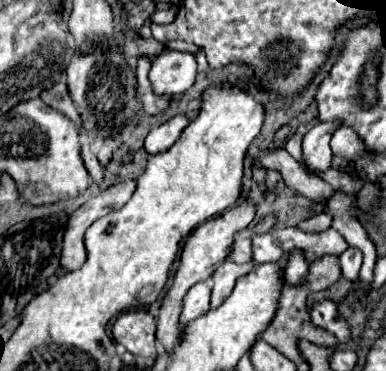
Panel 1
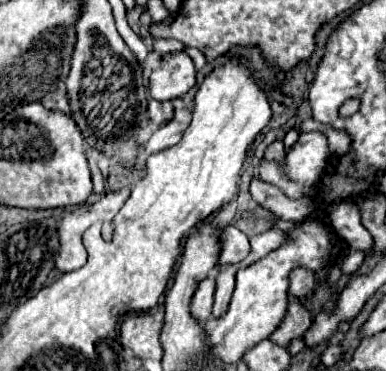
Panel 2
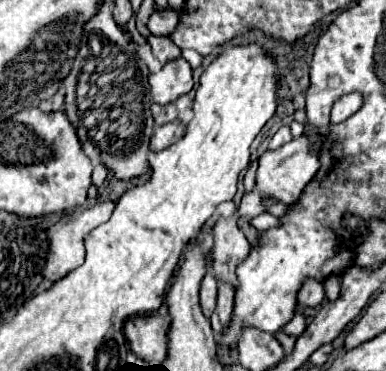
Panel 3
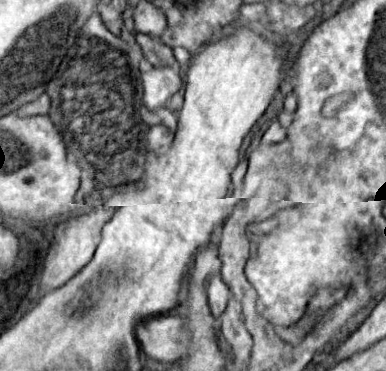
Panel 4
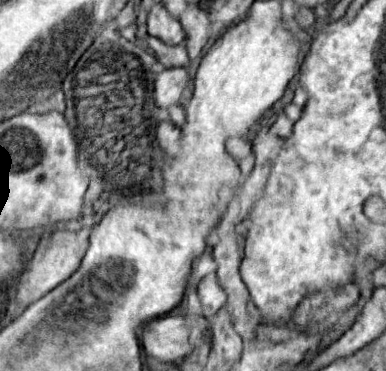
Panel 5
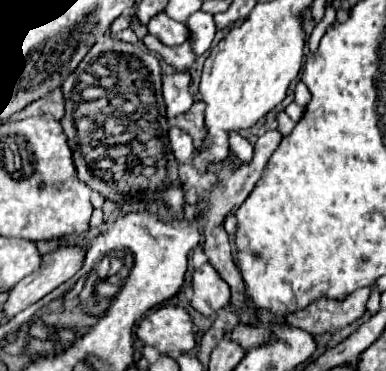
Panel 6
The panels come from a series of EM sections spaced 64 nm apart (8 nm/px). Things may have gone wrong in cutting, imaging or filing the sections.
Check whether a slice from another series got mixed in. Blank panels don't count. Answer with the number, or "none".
none

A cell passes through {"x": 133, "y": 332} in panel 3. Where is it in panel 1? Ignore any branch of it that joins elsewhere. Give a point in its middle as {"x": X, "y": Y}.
{"x": 136, "y": 331}

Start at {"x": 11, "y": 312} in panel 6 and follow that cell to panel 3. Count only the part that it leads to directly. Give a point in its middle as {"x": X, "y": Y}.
{"x": 67, "y": 239}

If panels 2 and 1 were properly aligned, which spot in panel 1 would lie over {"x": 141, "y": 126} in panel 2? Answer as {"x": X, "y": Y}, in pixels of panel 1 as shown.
{"x": 140, "y": 126}

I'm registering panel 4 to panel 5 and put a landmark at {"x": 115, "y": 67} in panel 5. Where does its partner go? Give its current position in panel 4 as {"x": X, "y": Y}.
{"x": 102, "y": 65}

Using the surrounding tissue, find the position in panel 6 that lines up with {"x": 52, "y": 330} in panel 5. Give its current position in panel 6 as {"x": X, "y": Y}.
{"x": 46, "y": 327}

